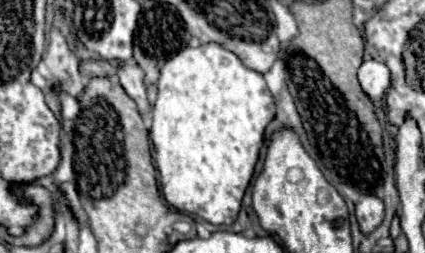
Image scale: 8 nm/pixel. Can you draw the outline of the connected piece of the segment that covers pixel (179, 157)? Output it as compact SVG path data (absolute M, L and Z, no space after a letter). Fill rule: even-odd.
M186 27L184 34L184 42L186 46L176 53L172 59L168 59L164 63L164 67L160 69L160 79L158 79L158 99L154 103L154 121L152 121L152 129L150 129L150 139L153 143L153 158L155 166L160 175L159 182L161 185L161 191L164 193L164 199L178 211L182 213L190 213L190 215L198 215L202 219L206 219L208 223L212 225L232 225L236 219L238 219L238 213L240 213L240 207L242 207L242 197L250 185L250 179L254 175L254 167L258 163L258 157L260 157L260 149L264 145L264 133L266 133L266 127L270 125L270 121L276 117L276 103L274 103L274 97L264 81L264 77L256 71L250 71L248 67L242 65L242 61L230 53L228 49L224 49L222 45L218 43L202 43L198 37L194 37Z

